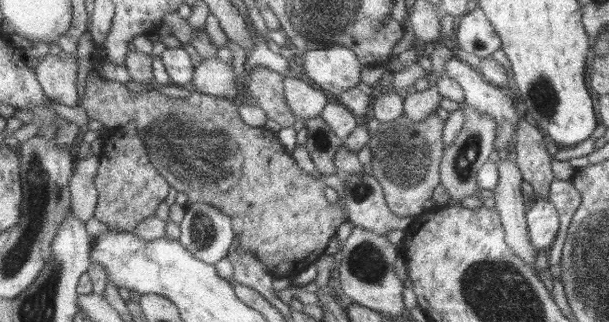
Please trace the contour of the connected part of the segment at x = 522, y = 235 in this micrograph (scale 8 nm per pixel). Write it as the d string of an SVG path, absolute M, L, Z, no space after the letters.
M499 159L495 163L498 166L499 180L493 190L493 198L504 226L506 243L525 264L535 270L537 253L528 233L525 210L527 196L521 192L521 171L516 163L509 159Z

